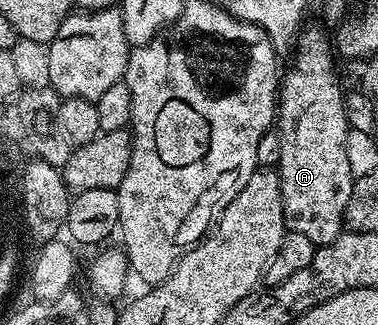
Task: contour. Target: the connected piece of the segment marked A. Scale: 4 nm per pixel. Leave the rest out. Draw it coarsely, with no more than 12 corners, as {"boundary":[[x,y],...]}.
{"boundary":[[304,28],[277,90],[283,223],[318,247],[355,186],[337,53]]}

